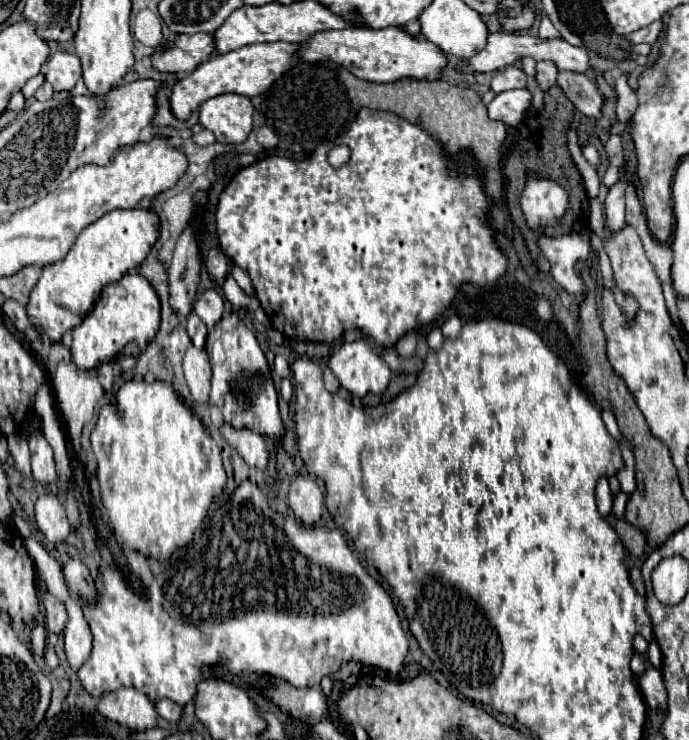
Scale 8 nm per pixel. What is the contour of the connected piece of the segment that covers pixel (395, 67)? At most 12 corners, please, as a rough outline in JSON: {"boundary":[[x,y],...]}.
{"boundary":[[400,27],[316,33],[302,61],[372,83],[442,79],[446,55]]}

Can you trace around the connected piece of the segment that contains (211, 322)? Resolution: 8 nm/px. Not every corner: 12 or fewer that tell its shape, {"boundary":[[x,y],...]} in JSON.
{"boundary":[[214,289],[198,295],[194,311],[212,329],[224,313]]}

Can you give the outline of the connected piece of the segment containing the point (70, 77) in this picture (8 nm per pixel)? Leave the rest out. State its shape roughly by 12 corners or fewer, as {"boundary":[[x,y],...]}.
{"boundary":[[58,51],[44,65],[56,93],[74,89],[80,59]]}

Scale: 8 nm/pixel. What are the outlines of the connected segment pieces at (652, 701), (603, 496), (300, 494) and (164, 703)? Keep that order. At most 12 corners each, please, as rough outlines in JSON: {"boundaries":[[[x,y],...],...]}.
{"boundaries":[[[654,667],[638,677],[642,697],[650,709],[666,711],[666,687]],[[608,477],[595,489],[598,511],[606,518],[612,510]],[[314,477],[290,487],[290,509],[304,525],[322,517],[324,495]],[[160,699],[154,703],[162,719],[176,723],[182,715],[182,705]]]}

